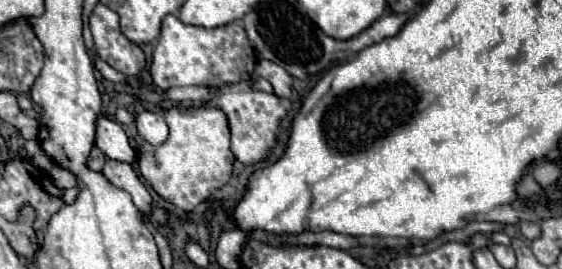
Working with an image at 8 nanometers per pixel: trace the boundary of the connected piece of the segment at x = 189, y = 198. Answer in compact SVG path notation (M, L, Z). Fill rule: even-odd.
M193 106L187 110L171 108L165 114L165 122L169 126L169 138L161 146L141 142L139 174L163 200L189 212L205 202L213 190L223 188L231 178L235 156L229 148L227 116L221 110L207 106Z

